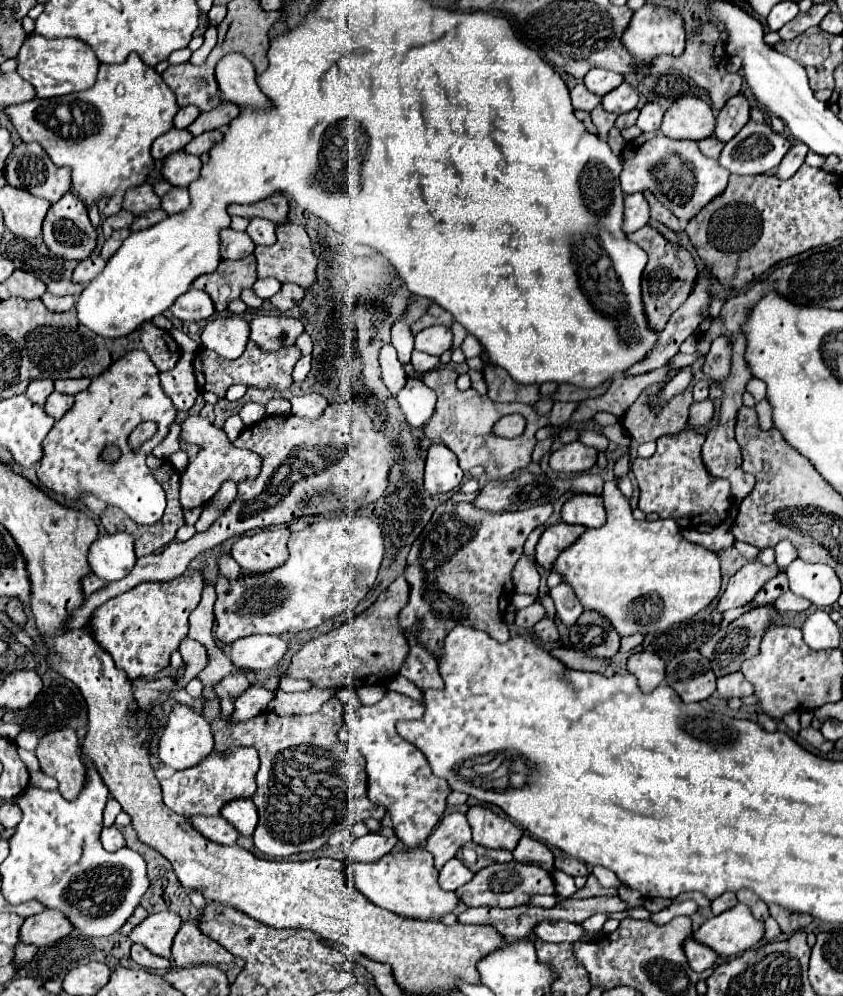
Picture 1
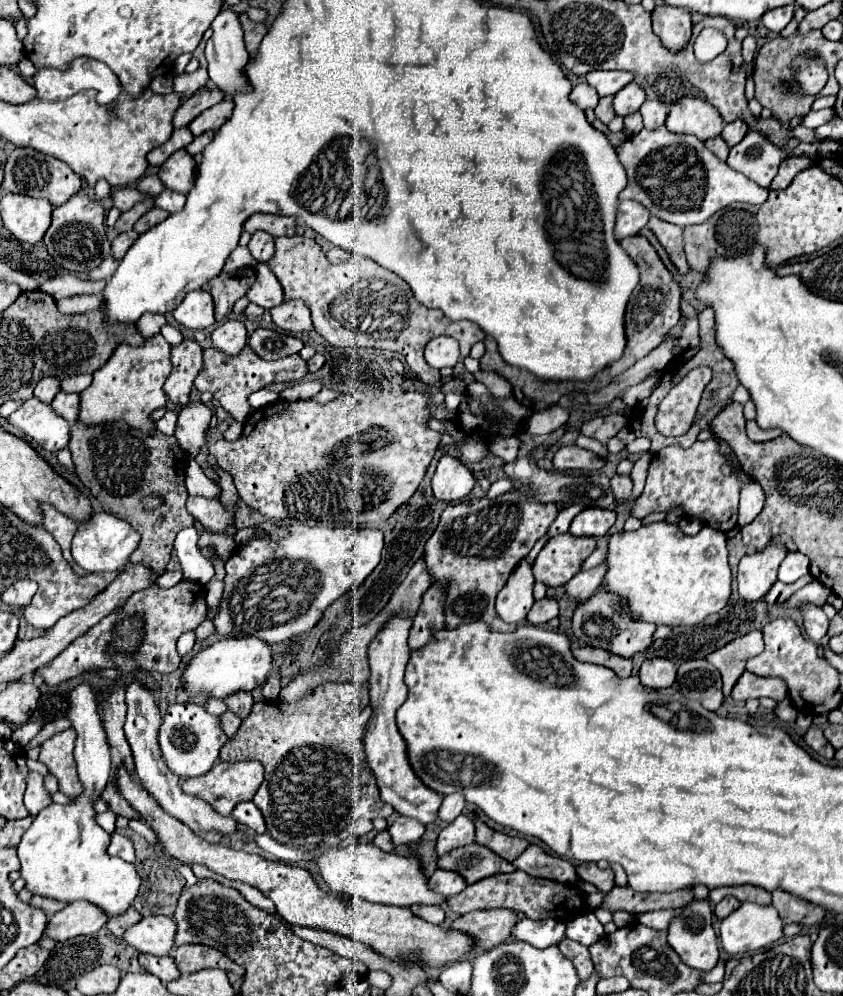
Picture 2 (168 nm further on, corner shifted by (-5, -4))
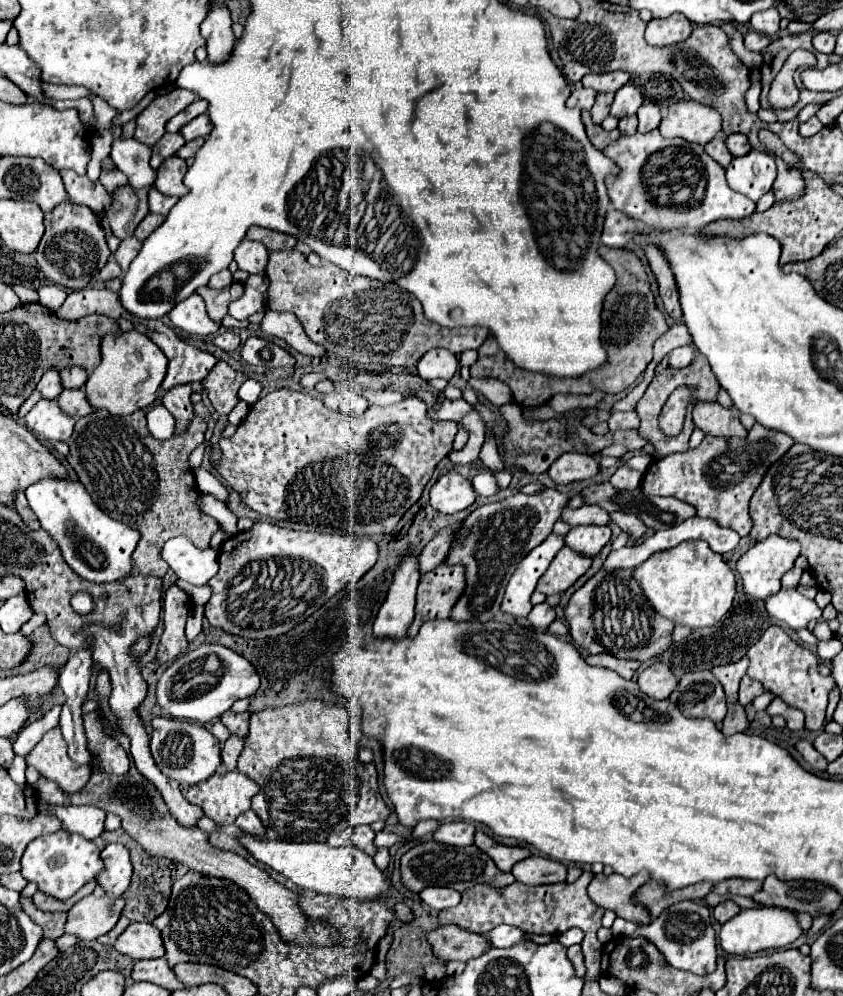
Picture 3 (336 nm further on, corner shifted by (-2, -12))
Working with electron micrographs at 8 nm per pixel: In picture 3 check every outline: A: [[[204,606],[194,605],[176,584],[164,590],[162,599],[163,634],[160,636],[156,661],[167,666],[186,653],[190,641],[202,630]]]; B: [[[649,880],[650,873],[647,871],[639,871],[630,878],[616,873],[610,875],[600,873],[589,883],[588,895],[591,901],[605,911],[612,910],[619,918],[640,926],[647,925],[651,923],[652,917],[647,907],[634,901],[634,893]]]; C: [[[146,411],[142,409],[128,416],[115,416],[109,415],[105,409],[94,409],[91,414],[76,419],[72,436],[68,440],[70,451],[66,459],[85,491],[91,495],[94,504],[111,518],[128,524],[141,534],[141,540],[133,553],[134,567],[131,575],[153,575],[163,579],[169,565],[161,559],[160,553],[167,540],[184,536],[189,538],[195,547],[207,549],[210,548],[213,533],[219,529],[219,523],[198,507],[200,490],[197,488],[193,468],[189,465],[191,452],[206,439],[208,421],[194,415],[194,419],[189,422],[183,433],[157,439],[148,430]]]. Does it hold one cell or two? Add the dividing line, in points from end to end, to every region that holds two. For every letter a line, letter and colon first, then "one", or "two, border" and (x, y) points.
A: two, border (193, 604), (185, 621), (185, 637), (189, 641)
B: one
C: one

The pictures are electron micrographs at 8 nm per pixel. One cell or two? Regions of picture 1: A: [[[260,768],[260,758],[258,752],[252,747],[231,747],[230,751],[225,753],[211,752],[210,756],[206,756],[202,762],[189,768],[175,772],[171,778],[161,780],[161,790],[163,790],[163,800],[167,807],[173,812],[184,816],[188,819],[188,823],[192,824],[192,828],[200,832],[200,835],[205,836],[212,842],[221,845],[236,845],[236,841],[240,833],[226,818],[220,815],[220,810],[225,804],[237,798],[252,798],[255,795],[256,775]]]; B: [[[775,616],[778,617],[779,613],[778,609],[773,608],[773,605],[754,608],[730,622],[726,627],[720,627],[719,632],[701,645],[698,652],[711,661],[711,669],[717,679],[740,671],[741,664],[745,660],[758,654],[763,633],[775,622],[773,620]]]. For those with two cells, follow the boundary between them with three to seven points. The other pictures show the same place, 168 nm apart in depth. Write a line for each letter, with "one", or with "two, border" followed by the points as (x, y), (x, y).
A: two, border (219, 815), (191, 814), (188, 818)
B: one

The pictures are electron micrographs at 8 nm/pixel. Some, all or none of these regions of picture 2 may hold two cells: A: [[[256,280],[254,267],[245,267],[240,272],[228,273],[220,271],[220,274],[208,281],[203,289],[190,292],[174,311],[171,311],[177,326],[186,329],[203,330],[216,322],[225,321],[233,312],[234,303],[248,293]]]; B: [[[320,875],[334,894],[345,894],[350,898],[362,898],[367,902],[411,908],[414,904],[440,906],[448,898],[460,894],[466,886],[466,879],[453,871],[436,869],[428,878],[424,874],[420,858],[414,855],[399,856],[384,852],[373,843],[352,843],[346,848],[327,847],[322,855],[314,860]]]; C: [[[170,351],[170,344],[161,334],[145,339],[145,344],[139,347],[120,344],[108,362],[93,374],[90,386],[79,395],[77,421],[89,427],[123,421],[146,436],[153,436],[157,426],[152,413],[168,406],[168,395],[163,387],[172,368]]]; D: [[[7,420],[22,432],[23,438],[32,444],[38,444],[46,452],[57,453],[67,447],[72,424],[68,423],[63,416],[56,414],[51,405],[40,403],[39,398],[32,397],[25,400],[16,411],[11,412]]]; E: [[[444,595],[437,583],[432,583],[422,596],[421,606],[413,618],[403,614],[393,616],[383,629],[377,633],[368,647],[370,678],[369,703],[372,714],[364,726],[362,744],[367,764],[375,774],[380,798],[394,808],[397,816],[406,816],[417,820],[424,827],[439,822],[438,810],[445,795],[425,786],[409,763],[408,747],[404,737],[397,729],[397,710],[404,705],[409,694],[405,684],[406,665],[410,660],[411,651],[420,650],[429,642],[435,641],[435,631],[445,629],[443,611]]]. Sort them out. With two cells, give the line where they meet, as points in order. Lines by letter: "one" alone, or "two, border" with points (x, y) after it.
A: two, border (203, 289), (211, 296), (215, 320)
B: two, border (428, 878), (427, 885), (446, 899)
C: one
D: one
E: two, border (412, 618), (406, 641), (407, 646), (411, 650)

